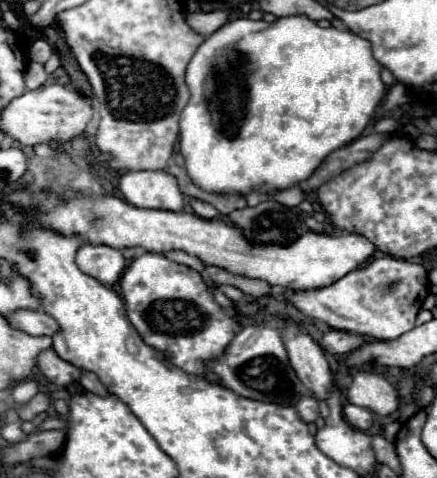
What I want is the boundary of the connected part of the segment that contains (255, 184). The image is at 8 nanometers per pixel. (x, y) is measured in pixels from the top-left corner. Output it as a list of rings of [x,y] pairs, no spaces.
[[[287,16],[279,18],[277,22],[265,22],[265,20],[249,20],[249,18],[235,18],[221,26],[215,34],[211,34],[193,54],[191,62],[187,64],[187,86],[191,90],[191,100],[181,112],[181,132],[179,132],[179,152],[185,158],[185,170],[193,184],[197,184],[201,190],[211,192],[211,194],[249,194],[251,190],[259,190],[265,194],[275,194],[279,190],[291,188],[307,180],[315,168],[337,148],[353,142],[367,126],[371,120],[375,108],[380,104],[385,96],[386,86],[381,80],[381,64],[373,58],[371,42],[349,32],[349,30],[339,30],[333,26],[319,26],[317,22],[305,18],[305,16]]]

